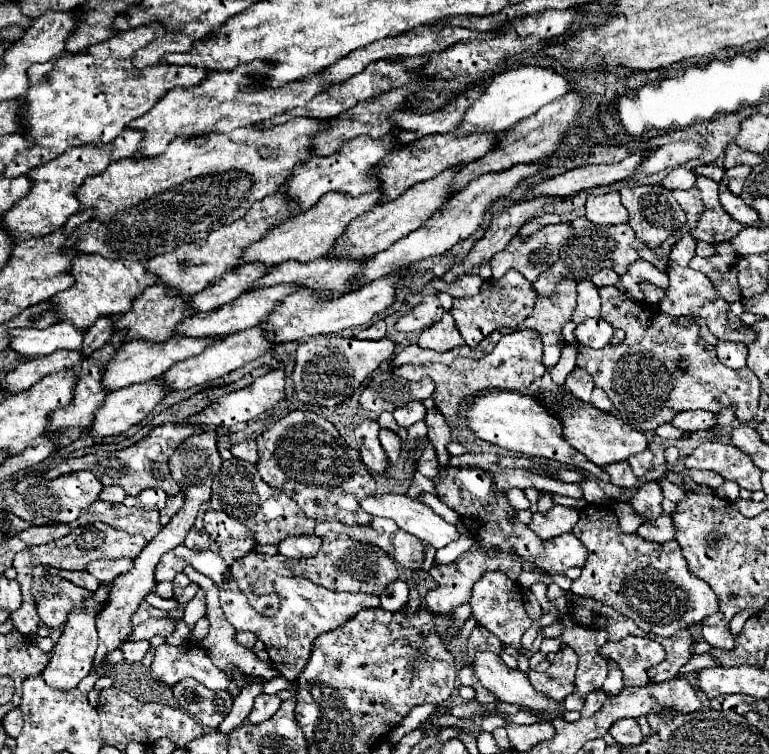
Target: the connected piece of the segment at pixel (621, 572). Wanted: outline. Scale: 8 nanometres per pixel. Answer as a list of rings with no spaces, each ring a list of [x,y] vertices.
[[[586,505],[580,509],[580,519],[572,533],[590,551],[582,575],[572,583],[572,593],[578,597],[594,597],[596,601],[614,607],[618,613],[630,617],[644,633],[670,637],[676,629],[686,629],[700,623],[704,617],[718,611],[714,591],[692,577],[680,545],[672,539],[666,543],[652,543],[638,533],[626,535],[610,505]]]

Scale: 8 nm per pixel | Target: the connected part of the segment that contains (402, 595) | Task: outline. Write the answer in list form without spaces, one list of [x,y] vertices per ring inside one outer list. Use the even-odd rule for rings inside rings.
[[[392,581],[384,593],[380,595],[380,601],[382,601],[382,609],[390,611],[390,613],[396,613],[400,611],[406,603],[408,603],[408,585],[404,581]]]

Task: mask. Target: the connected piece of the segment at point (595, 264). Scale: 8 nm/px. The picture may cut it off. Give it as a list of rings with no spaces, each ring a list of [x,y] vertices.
[[[574,219],[572,223],[572,237],[560,247],[558,261],[548,267],[542,277],[534,283],[538,295],[554,295],[556,283],[560,283],[560,277],[574,277],[580,275],[580,279],[590,279],[592,273],[602,271],[604,267],[614,269],[618,275],[624,275],[626,269],[634,263],[632,261],[632,227],[628,223],[620,225],[596,225],[588,219]]]

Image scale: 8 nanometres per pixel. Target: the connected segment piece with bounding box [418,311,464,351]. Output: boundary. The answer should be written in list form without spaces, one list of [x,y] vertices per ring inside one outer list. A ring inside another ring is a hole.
[[[446,311],[438,323],[432,323],[430,329],[424,329],[420,333],[418,345],[424,349],[434,349],[434,351],[450,351],[454,347],[464,345],[464,339],[460,337],[452,315]]]

